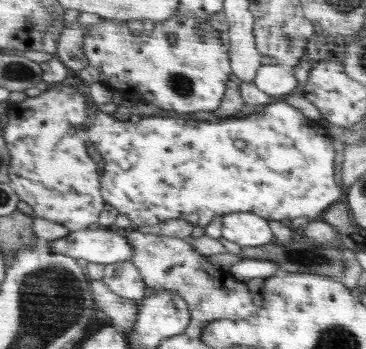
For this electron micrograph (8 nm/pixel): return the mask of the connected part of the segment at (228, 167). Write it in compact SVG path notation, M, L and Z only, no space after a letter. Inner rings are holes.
M274 99L270 105L264 107L264 111L260 111L260 113L247 113L243 112L239 116L226 117L224 119L214 119L212 121L196 121L196 123L192 123L192 119L182 119L182 117L150 117L143 116L141 120L136 123L129 122L126 120L122 122L118 120L116 117L112 116L112 114L106 114L105 112L97 111L93 114L95 117L92 120L91 127L91 141L92 145L94 145L94 149L102 155L102 159L104 160L104 172L102 177L103 184L103 197L104 201L108 202L108 205L114 206L120 213L120 215L126 215L128 219L131 220L133 228L138 228L139 226L151 226L154 224L163 223L163 221L168 221L176 218L184 218L186 222L192 223L192 227L206 227L216 215L225 216L229 213L238 213L238 212L250 212L259 214L260 217L267 219L268 221L282 219L295 219L296 217L308 217L310 221L320 221L324 217L324 213L328 211L332 207L332 205L339 204L341 201L344 201L344 197L348 195L348 189L344 187L344 185L340 185L340 173L336 173L336 157L340 157L340 149L336 149L336 137L332 137L332 132L328 133L328 129L324 128L318 121L312 120L312 117L308 117L308 113L302 113L300 110L296 109L296 105L289 105L284 102L282 99ZM236 139L242 139L242 141L246 141L246 147L244 149L238 149L234 145L234 141Z

